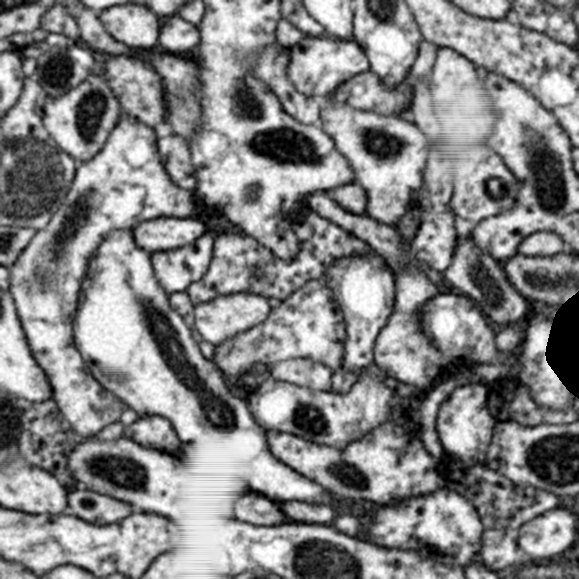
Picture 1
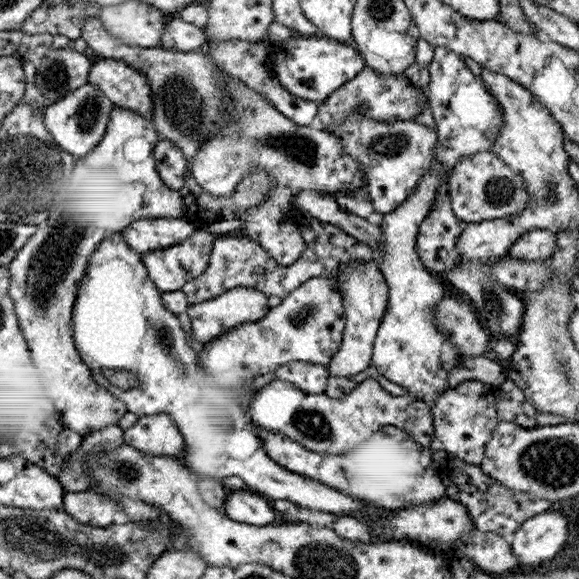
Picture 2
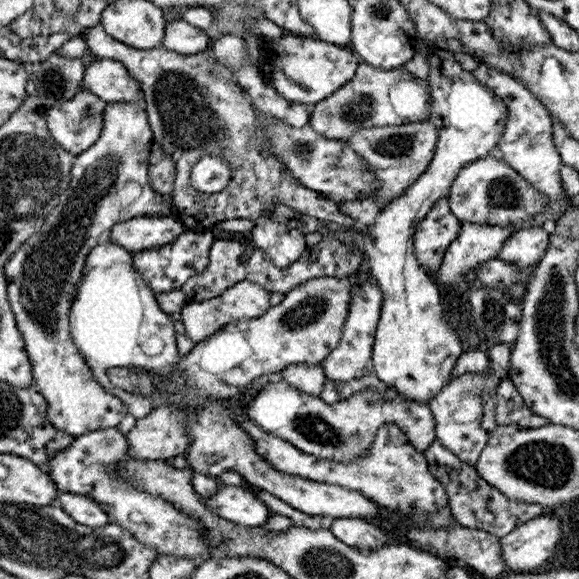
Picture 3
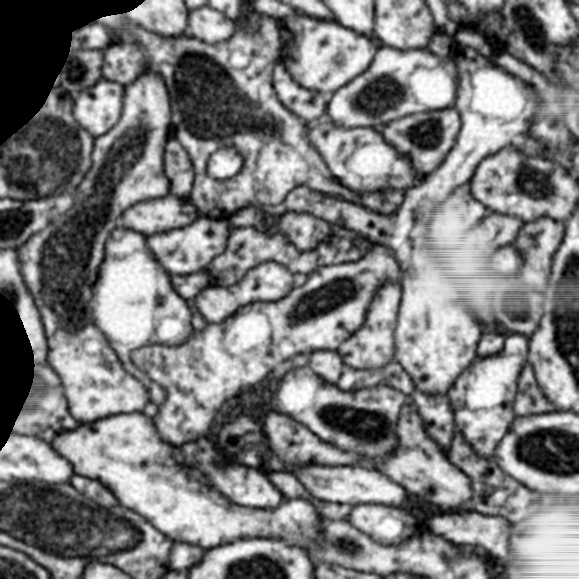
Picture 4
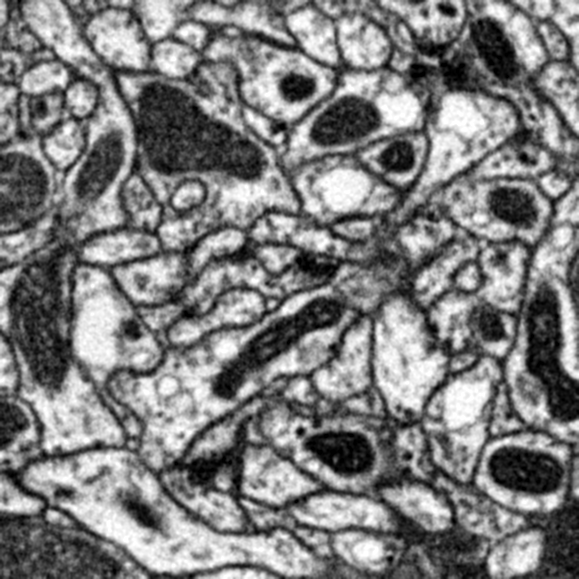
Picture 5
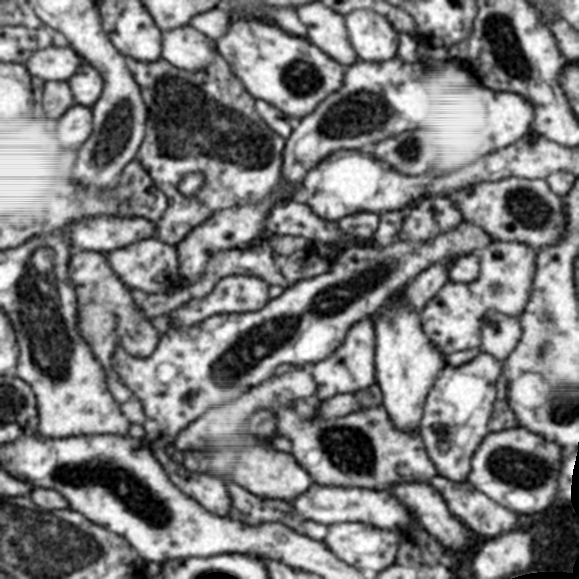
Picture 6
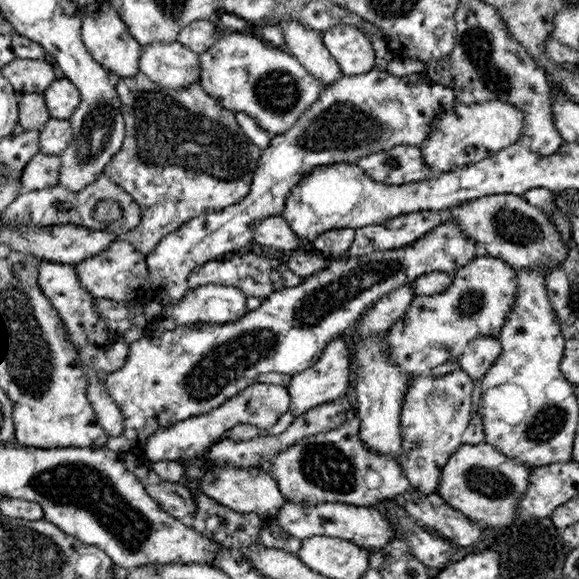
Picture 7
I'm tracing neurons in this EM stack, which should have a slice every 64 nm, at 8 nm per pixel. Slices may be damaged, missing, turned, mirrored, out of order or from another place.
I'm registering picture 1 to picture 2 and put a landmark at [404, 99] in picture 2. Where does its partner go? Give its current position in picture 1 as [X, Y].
[404, 99]

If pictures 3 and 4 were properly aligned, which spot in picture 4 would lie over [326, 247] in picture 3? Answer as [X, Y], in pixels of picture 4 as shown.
[349, 232]

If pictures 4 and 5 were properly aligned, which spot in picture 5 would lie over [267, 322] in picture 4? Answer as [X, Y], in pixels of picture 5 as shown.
[242, 350]

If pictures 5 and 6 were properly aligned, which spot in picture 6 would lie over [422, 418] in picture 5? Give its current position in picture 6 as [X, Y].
[423, 411]

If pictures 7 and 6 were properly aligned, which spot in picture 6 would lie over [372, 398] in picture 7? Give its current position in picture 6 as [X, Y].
[395, 385]

